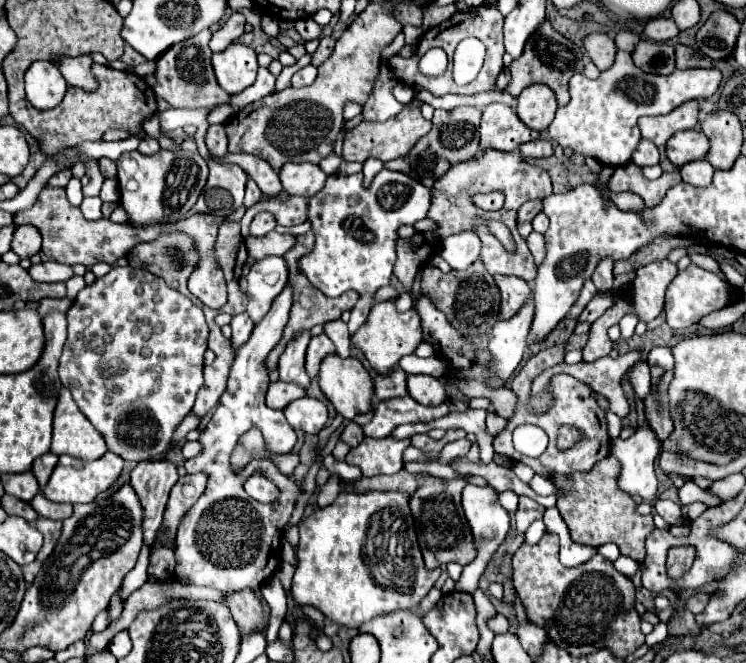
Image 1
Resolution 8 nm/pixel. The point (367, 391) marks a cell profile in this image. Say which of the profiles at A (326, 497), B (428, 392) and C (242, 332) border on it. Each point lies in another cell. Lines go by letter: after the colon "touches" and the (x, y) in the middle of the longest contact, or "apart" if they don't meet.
A: apart
B: apart
C: apart

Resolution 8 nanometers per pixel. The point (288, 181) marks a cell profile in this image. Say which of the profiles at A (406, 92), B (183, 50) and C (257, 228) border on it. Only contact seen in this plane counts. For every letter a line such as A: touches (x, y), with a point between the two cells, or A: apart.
A: apart
B: apart
C: apart

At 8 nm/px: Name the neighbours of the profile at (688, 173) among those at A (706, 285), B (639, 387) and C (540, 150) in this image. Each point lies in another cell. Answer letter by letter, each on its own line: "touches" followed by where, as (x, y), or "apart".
A: apart
B: apart
C: apart

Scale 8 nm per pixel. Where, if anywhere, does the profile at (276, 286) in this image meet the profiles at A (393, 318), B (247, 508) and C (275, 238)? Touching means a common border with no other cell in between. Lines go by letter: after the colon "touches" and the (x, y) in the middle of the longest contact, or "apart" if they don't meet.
A: apart
B: touches (271, 304)
C: touches (270, 256)

